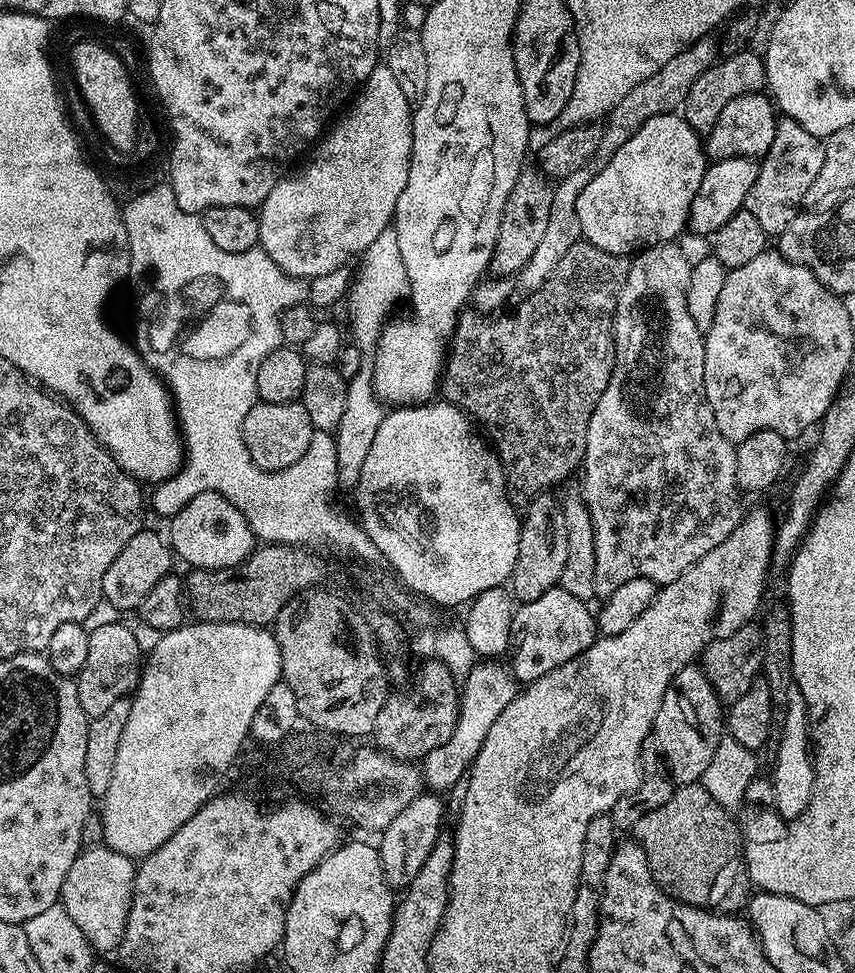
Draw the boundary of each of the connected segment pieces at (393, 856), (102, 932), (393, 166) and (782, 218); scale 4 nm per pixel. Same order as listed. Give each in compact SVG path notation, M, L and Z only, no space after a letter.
M420 793L380 833L380 842L377 842L376 849L382 862L384 877L393 889L402 890L408 886L441 837L440 826L444 816L444 804L441 800L443 799L437 793Z
M101 846L84 848L76 857L74 866L70 866L70 874L66 874L59 903L63 904L66 914L74 918L75 924L80 927L82 934L86 934L90 946L97 953L115 953L120 947L132 905L136 869L133 857Z
M377 63L376 69L365 78L362 87L355 93L351 104L352 109L340 121L337 119L315 145L311 153L312 161L301 172L280 179L274 190L266 194L258 209L259 247L270 254L270 258L286 274L302 280L313 280L318 274L330 274L330 270L343 268L352 262L348 260L355 261L364 253L378 238L378 234L382 234L382 230L393 223L398 198L402 198L402 190L410 174L414 108L406 94L402 94L400 84L387 63Z
M787 118L777 119L774 142L770 142L770 150L766 150L759 161L758 179L754 186L750 186L750 194L746 194L743 211L754 214L754 219L769 237L779 237L780 232L794 222L796 213L801 211L807 191L814 185L823 161L821 137L810 134L810 130L802 130L798 122Z

